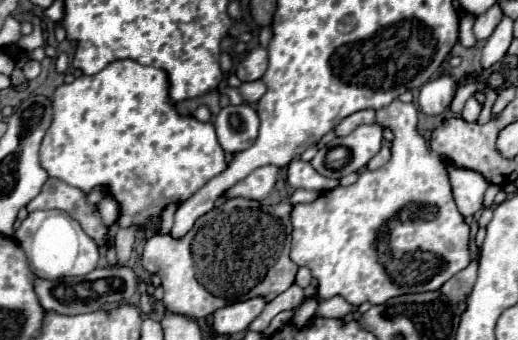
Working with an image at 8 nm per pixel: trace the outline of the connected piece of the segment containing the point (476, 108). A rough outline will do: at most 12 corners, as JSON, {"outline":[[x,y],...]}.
{"outline":[[469,99],[463,107],[465,121],[477,121],[481,105],[477,99]]}

